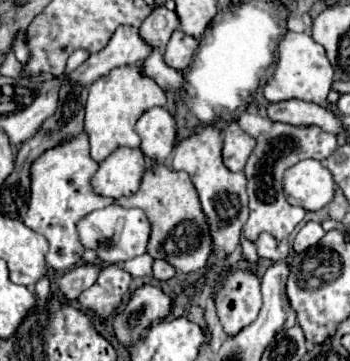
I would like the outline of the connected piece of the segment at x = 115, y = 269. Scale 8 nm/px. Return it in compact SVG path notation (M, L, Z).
M107 264L101 270L97 282L79 296L79 302L83 308L97 312L101 318L107 318L121 304L121 298L129 292L131 282L131 274L125 272L119 264Z

